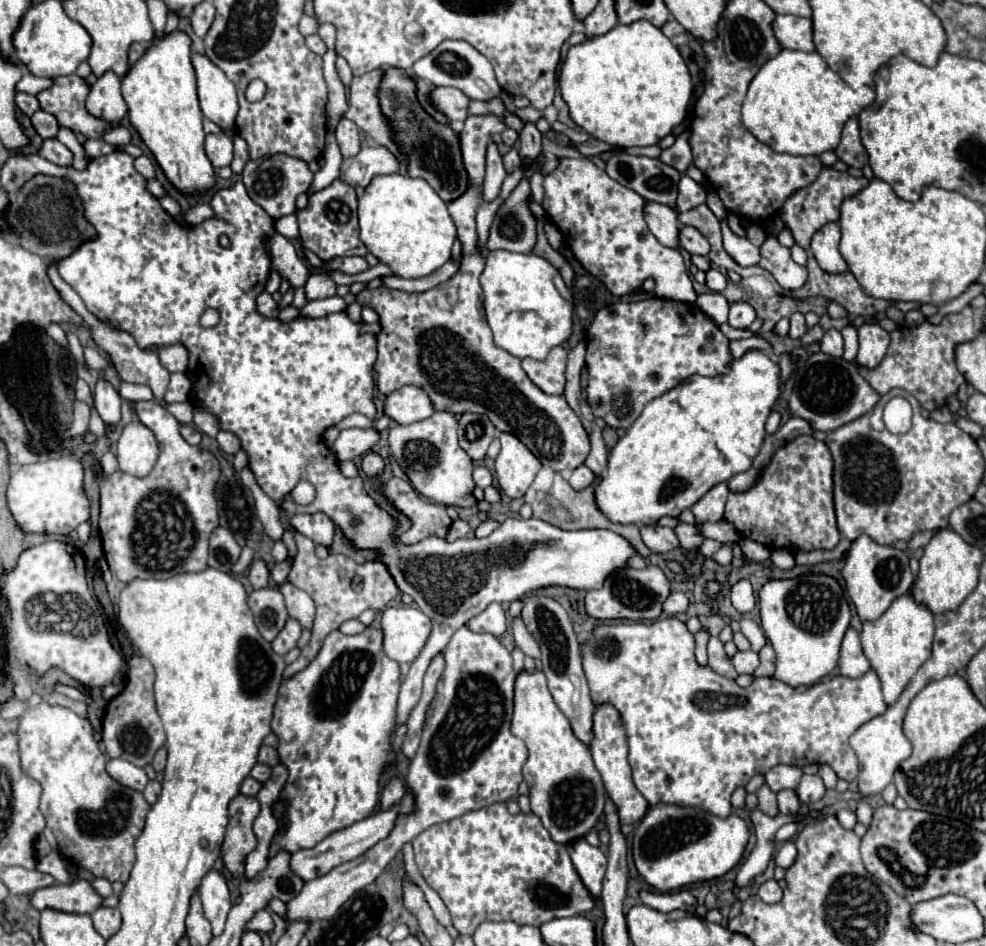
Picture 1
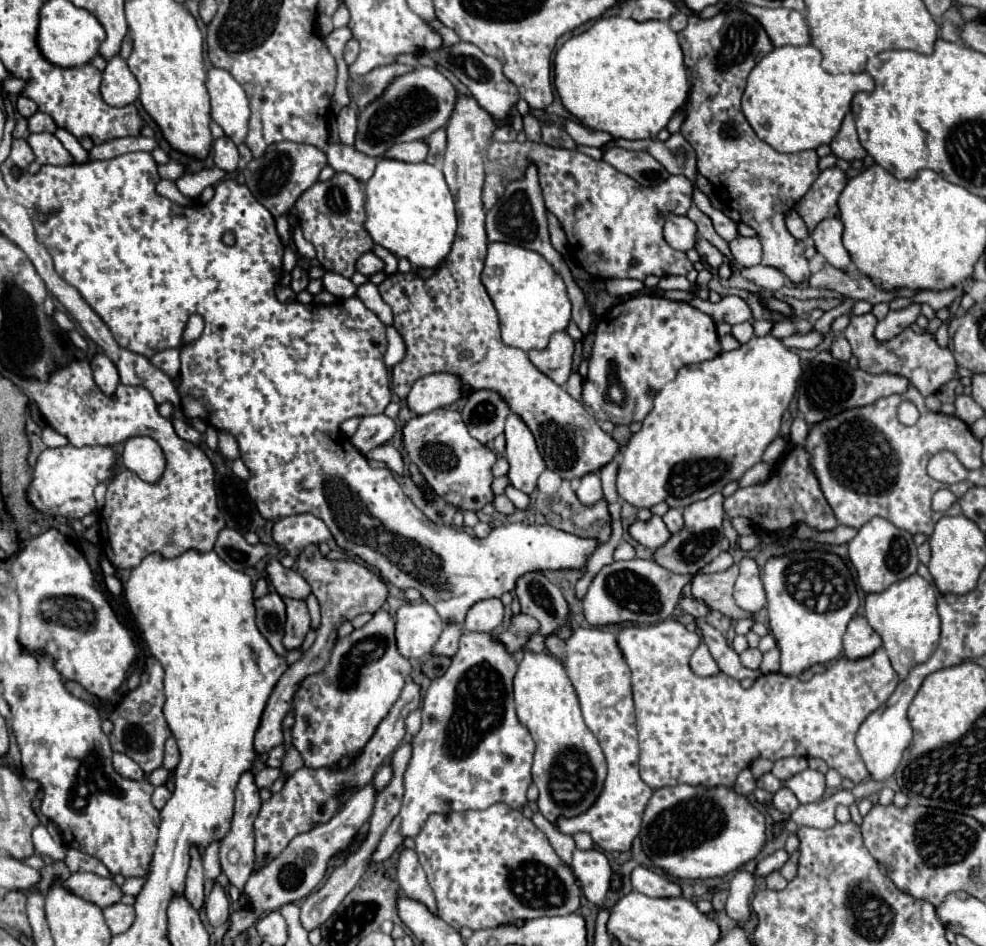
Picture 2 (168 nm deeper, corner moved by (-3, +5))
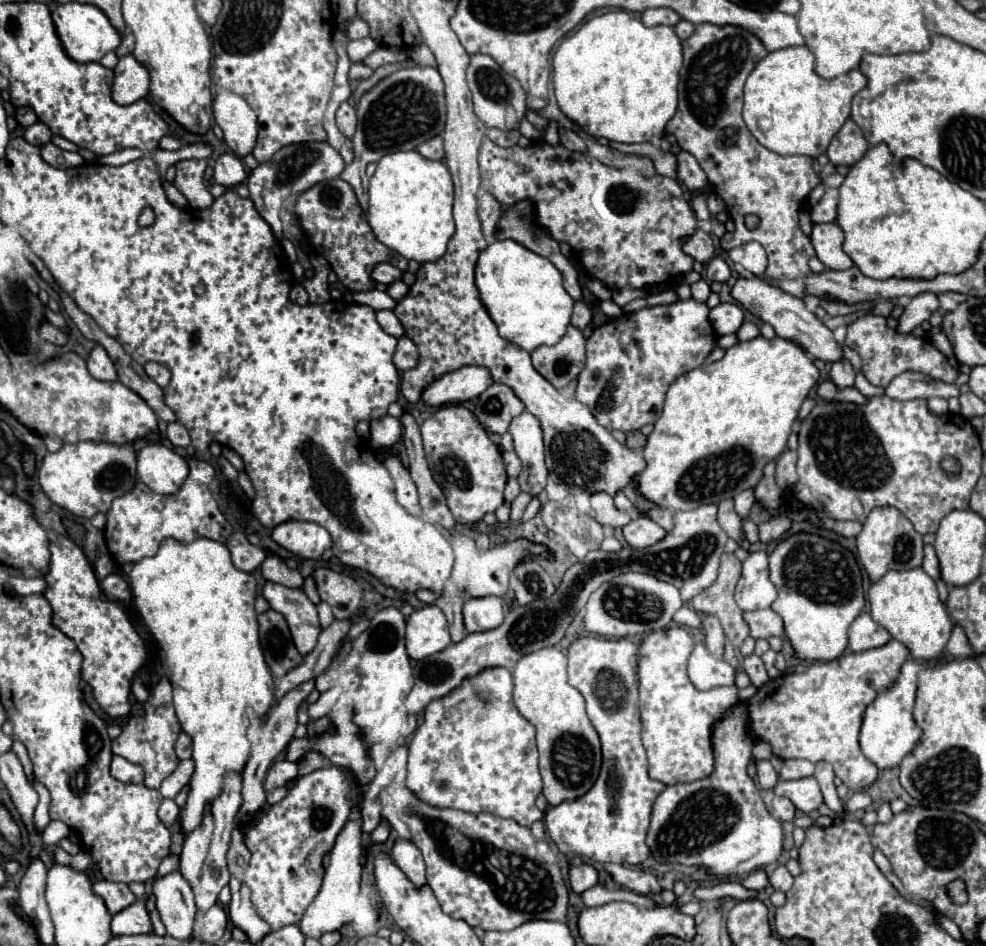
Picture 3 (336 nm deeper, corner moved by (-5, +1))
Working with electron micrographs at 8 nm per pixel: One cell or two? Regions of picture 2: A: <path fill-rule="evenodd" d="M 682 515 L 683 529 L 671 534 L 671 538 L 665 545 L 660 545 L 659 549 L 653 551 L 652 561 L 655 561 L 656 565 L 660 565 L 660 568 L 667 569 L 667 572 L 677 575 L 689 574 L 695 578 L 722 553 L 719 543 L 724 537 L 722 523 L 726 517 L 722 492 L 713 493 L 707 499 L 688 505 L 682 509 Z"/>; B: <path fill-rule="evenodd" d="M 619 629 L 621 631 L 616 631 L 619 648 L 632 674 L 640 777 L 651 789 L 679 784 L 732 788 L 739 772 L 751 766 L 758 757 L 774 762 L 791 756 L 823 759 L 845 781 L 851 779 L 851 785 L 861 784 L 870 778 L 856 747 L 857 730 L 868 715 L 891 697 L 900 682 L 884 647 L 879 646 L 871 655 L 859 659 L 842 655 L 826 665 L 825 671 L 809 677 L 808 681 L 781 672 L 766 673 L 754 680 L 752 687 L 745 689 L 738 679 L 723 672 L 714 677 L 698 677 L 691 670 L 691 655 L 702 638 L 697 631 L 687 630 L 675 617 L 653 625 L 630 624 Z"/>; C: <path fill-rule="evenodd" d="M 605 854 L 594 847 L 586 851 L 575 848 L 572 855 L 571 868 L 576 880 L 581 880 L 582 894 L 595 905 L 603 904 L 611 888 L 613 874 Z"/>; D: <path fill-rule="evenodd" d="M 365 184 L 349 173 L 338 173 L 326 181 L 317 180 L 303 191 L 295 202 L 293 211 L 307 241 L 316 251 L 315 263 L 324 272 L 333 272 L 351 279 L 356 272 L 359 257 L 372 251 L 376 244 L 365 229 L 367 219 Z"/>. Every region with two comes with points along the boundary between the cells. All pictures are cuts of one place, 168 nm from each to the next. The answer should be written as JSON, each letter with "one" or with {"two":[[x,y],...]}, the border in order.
{"A":"one","B":"one","C":"one","D":"one"}

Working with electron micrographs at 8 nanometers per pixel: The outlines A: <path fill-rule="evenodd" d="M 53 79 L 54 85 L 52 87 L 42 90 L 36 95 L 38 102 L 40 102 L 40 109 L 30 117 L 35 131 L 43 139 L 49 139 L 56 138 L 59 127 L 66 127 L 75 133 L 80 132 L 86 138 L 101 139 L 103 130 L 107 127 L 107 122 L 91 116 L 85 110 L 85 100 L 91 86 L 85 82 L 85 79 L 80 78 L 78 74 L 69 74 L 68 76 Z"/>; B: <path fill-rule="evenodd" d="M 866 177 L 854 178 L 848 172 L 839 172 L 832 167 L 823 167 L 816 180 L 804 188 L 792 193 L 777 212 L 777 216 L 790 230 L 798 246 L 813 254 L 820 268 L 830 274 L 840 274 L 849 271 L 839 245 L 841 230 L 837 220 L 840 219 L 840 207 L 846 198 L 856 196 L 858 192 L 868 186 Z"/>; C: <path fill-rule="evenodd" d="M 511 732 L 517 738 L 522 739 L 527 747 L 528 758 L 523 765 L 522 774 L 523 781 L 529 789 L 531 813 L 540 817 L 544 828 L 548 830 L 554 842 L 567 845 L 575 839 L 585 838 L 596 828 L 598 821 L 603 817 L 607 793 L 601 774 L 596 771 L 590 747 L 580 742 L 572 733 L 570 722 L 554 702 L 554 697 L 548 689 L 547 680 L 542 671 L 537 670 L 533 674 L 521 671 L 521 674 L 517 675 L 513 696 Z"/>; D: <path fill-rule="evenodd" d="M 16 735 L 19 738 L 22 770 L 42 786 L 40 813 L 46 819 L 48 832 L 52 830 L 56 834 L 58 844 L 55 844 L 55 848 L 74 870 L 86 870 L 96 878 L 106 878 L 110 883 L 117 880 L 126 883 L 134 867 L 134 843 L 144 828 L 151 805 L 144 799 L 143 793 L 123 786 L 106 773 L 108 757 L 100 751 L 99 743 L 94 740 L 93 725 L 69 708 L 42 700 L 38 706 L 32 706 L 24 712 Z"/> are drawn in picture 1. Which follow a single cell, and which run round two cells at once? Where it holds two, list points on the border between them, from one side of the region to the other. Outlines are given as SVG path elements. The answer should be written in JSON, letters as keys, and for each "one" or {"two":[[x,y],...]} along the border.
{"A":{"two":[[40,109],[49,111],[55,117],[59,126]]},"B":{"two":[[836,222],[830,221],[825,223],[810,238],[809,251]]},"C":"one","D":"one"}

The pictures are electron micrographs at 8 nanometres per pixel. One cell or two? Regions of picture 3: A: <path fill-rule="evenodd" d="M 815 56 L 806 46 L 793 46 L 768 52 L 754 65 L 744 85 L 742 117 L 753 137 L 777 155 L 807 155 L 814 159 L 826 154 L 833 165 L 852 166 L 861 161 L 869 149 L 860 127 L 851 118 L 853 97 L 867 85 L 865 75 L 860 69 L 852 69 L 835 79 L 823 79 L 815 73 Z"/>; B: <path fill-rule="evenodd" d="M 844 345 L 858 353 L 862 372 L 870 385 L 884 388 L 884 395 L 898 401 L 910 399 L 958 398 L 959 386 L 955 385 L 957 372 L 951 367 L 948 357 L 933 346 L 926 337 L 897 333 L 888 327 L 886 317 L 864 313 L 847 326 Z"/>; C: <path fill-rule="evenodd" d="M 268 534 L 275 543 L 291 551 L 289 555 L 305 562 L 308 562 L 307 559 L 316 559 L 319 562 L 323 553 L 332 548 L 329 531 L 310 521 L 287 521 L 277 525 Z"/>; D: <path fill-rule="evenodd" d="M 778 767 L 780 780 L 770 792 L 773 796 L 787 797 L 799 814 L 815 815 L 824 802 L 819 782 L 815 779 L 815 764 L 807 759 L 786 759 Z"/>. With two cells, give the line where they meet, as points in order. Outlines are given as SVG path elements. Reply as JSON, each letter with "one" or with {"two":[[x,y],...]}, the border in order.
{"A":{"two":[[849,118],[829,141],[826,153]]},"B":{"two":[[953,384],[935,380],[922,372],[907,370],[897,374],[883,387]]},"C":"one","D":{"two":[[813,776],[796,778],[780,780]]}}

